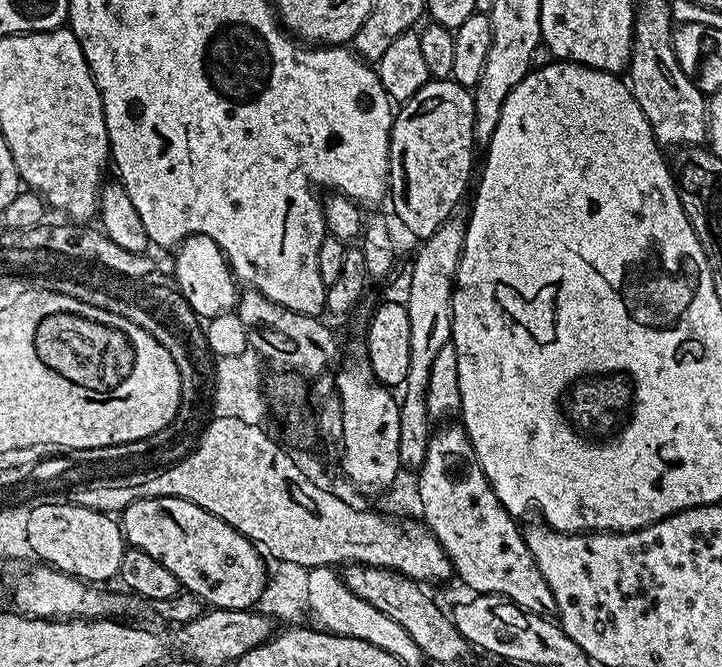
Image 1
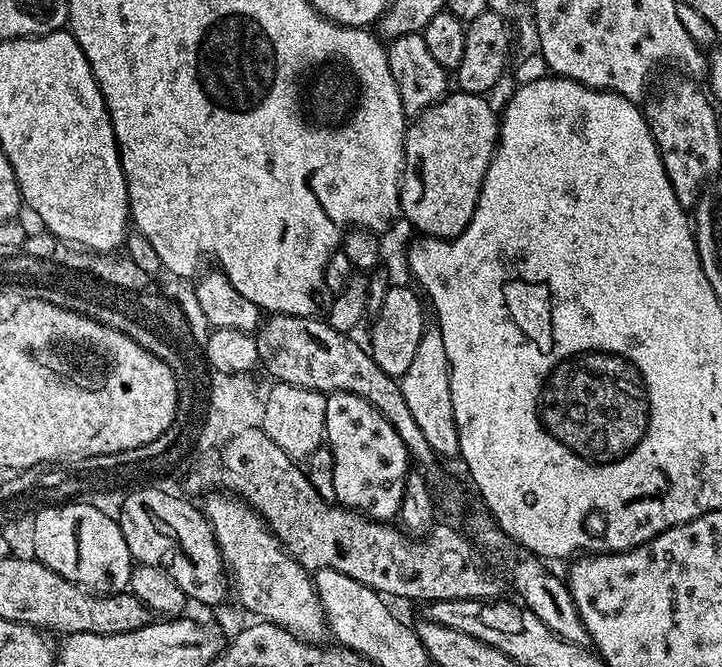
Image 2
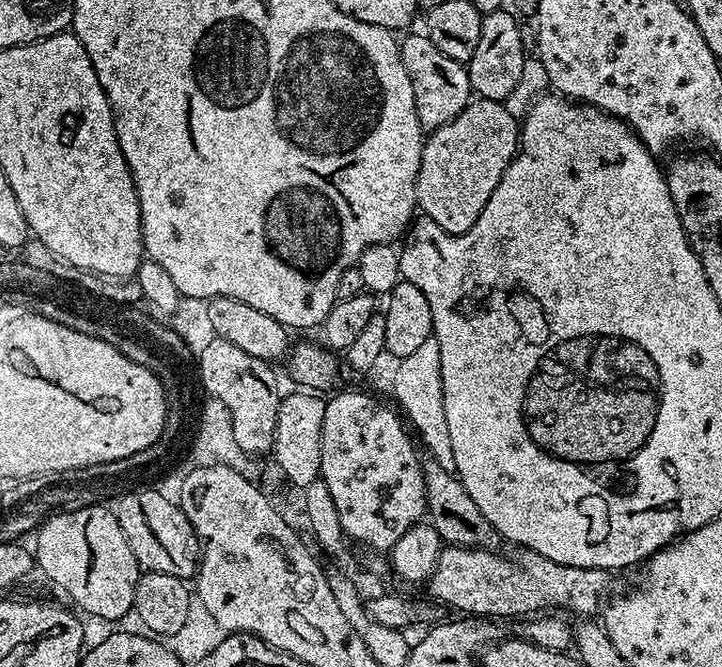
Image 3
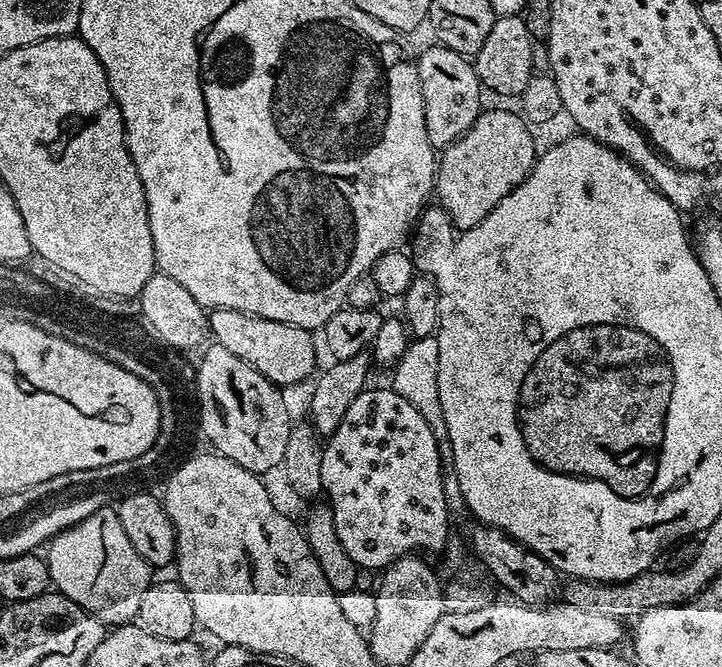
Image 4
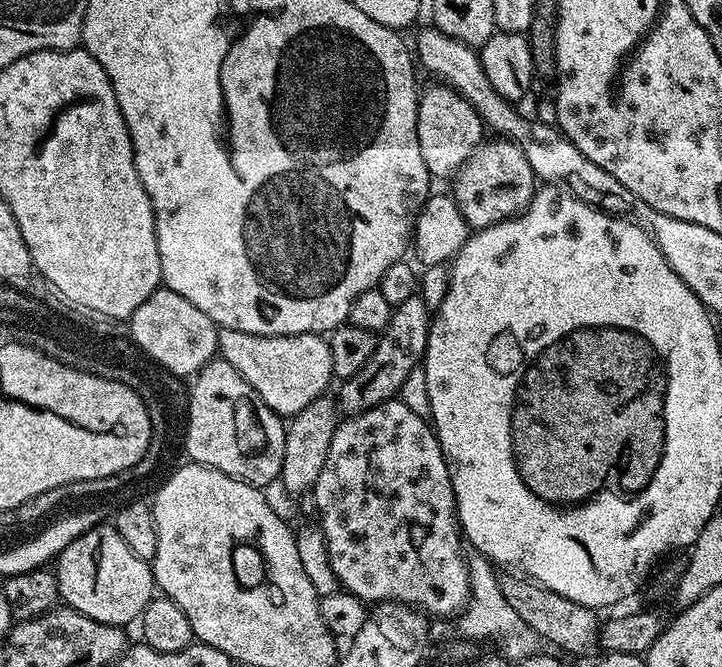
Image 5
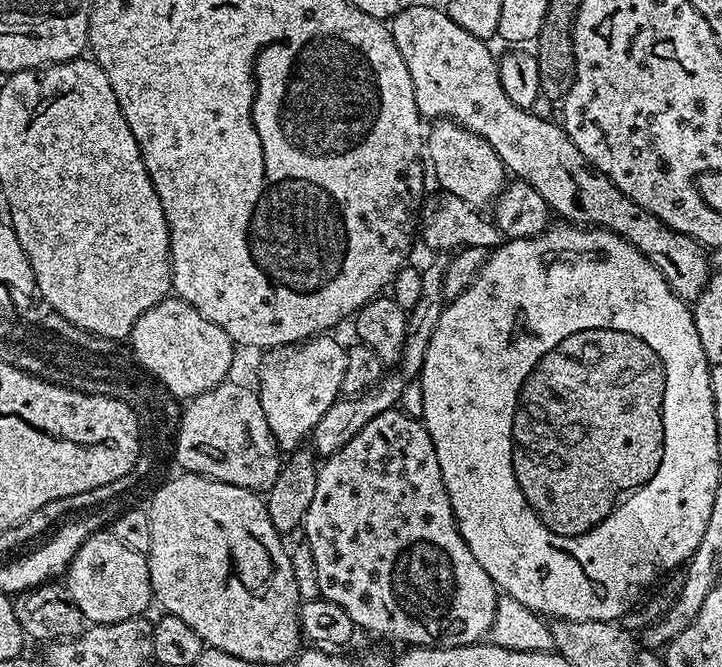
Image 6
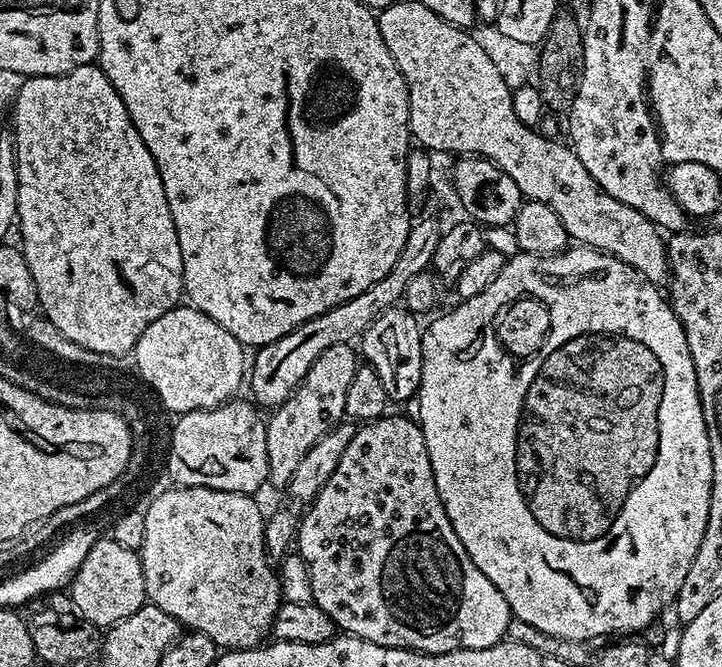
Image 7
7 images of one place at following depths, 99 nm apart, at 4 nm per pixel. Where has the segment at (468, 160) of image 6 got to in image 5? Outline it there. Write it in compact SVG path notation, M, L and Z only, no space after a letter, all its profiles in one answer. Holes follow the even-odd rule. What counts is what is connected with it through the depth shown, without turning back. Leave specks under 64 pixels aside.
M436 82L433 85L433 88L428 88L425 92L423 89L418 96L416 106L418 146L422 150L422 162L426 162L429 177L448 176L447 178L452 178L470 158L470 154L474 149L480 147L486 136L486 125L478 114L478 110L474 110L474 106L470 106L470 102L463 94L454 91L453 88L446 84Z

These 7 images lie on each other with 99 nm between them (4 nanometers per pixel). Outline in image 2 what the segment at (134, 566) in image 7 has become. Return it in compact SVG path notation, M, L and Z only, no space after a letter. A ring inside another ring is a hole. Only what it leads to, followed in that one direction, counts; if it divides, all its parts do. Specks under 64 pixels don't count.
M56 502L44 506L32 520L32 548L35 559L41 560L62 578L79 584L90 592L107 594L123 592L130 582L134 561L122 538L122 530L100 508L92 504Z

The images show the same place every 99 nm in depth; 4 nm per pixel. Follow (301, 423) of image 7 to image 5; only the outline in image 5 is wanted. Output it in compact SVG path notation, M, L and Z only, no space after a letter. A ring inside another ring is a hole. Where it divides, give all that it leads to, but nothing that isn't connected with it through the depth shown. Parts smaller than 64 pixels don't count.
M220 328L218 332L218 352L256 393L281 418L296 416L310 402L329 391L328 383L334 380L330 346L323 335L307 332L293 336L259 336L246 334L242 330Z

